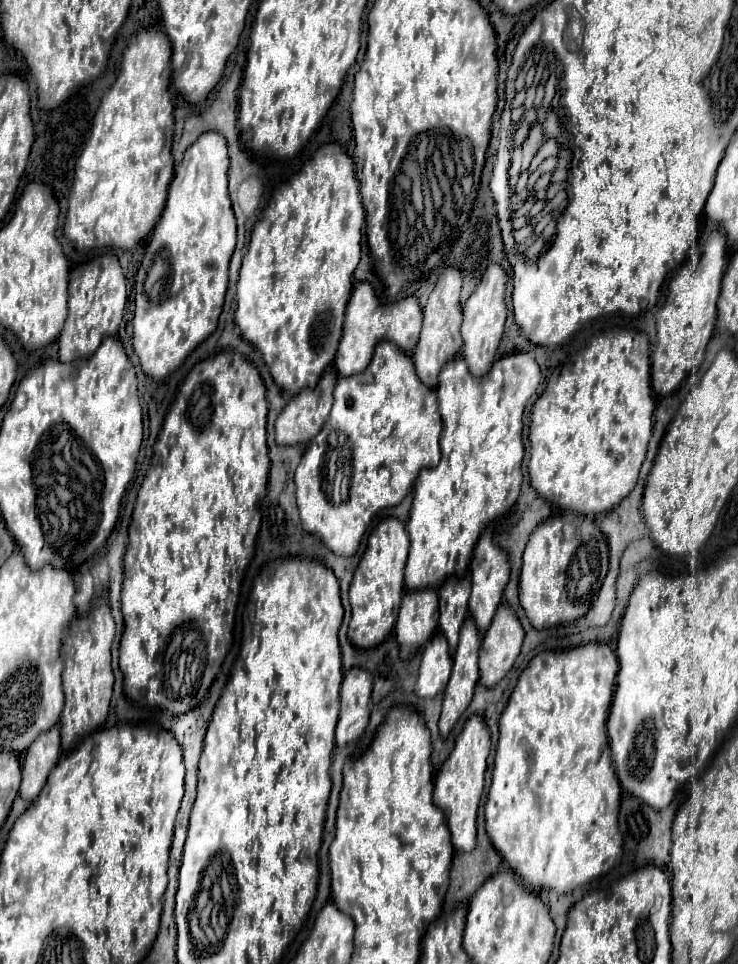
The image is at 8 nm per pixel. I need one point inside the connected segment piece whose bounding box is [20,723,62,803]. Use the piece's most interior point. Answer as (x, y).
(43, 754)

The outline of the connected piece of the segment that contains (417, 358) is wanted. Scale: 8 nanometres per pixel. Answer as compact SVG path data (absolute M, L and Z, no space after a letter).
M446 267L438 273L436 287L428 297L428 303L424 307L424 323L420 331L418 345L414 349L414 367L422 383L428 387L438 385L438 373L446 361L458 355L462 347L462 337L460 337L460 325L462 325L462 309L460 309L460 287L462 287L462 277L458 269Z

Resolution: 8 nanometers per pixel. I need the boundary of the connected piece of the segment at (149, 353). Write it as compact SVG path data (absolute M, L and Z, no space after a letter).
M216 137L216 141L196 141L194 145L190 145L190 149L186 149L184 157L180 163L176 163L174 167L174 179L170 183L170 189L168 189L168 197L166 197L166 205L164 205L164 211L150 235L150 243L146 241L146 251L144 251L144 257L142 257L142 263L138 267L138 273L136 273L136 287L134 287L134 351L140 359L140 365L142 365L142 371L148 375L148 377L156 377L156 379L162 379L166 377L170 371L178 369L182 365L182 361L188 357L190 351L194 351L194 347L198 343L202 343L218 325L218 317L220 317L220 311L222 311L222 303L224 303L224 293L226 293L226 285L228 285L228 263L230 263L230 257L232 257L232 251L234 251L234 245L236 245L236 219L234 219L234 211L232 211L232 203L230 203L230 195L228 195L228 167L230 167L230 157L228 157L228 151L226 151L226 141L224 137Z

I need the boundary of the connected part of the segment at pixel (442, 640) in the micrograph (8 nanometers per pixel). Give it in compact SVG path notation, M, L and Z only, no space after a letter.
M436 631L436 635L424 647L414 693L418 697L434 697L436 693L444 691L446 681L450 679L450 671L452 655L448 651L448 641L442 631Z

